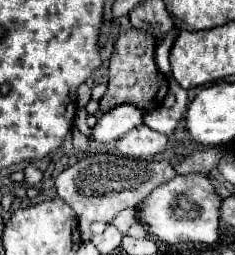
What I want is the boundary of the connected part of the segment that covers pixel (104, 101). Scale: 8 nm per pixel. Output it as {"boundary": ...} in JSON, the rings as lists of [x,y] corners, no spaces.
{"boundary":[[[131,28],[123,32],[113,48],[111,64],[109,64],[109,88],[105,96],[101,98],[101,114],[107,114],[115,106],[131,104],[137,106],[143,112],[151,112],[159,108],[169,92],[167,78],[159,72],[155,64],[155,40],[151,40],[147,34]]]}

